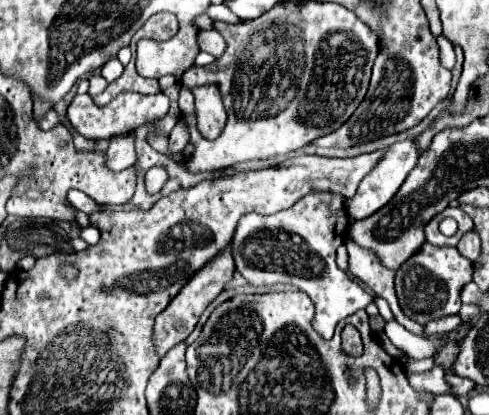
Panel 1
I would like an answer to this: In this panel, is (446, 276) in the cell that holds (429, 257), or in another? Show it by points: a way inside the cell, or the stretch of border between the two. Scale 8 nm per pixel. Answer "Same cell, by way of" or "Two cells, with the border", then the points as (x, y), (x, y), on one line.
Same cell, by way of (437, 266)

